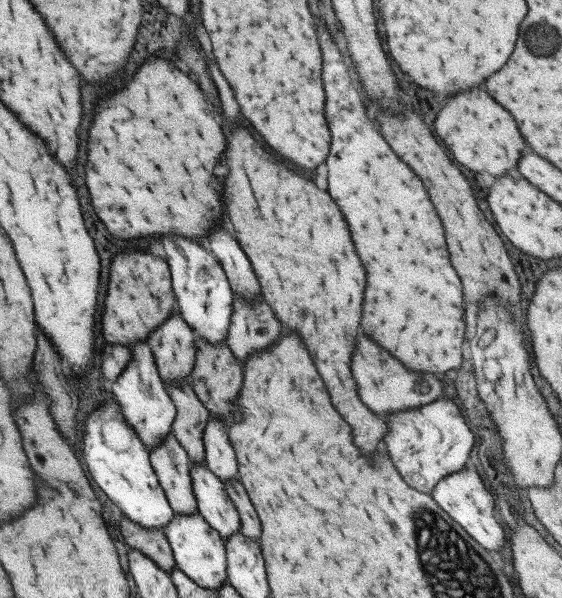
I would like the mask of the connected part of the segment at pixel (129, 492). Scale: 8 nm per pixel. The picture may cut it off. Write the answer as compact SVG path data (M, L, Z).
M118 403L101 405L87 416L84 423L84 460L96 484L125 516L144 528L164 531L175 512L153 471L149 451L135 433L124 421Z

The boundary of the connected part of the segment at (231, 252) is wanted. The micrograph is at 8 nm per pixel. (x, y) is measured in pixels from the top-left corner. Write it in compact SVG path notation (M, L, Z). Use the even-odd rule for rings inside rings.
M224 224L202 240L202 246L216 256L236 297L248 303L260 299L261 287L251 262L238 241L228 234Z

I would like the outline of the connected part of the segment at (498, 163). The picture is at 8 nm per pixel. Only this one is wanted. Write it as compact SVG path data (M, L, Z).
M470 88L452 96L434 120L436 134L452 150L455 160L470 170L486 170L492 176L502 176L508 170L516 170L516 164L526 150L526 142L520 136L514 118L498 102L494 102L484 90Z

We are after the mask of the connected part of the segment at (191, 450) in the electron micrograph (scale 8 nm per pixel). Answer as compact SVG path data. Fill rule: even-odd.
M188 377L171 382L166 389L177 408L171 432L188 453L191 464L196 462L203 464L205 462L203 433L210 420L209 412L192 390Z

